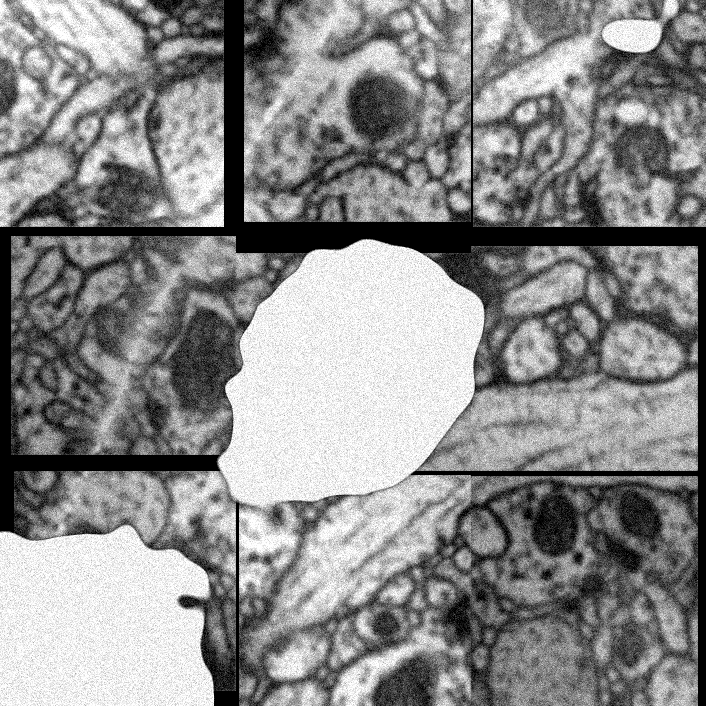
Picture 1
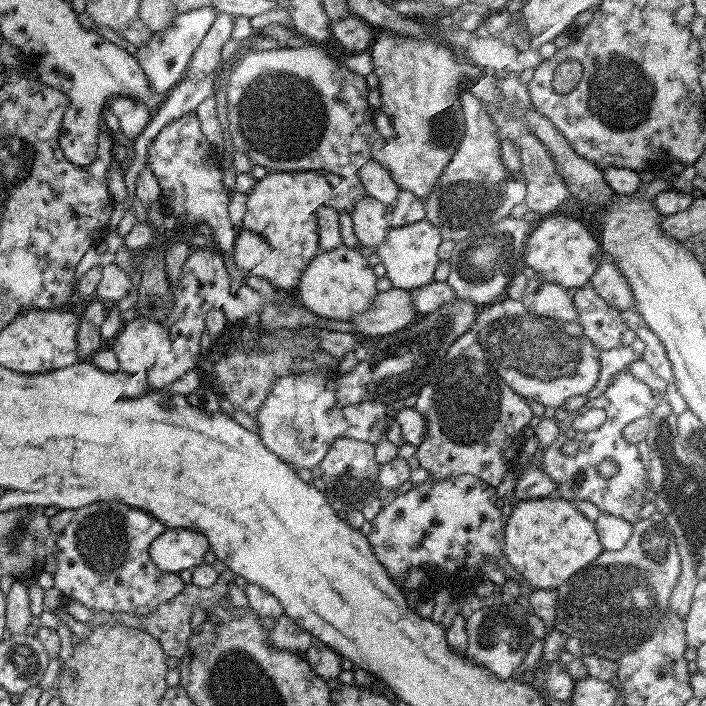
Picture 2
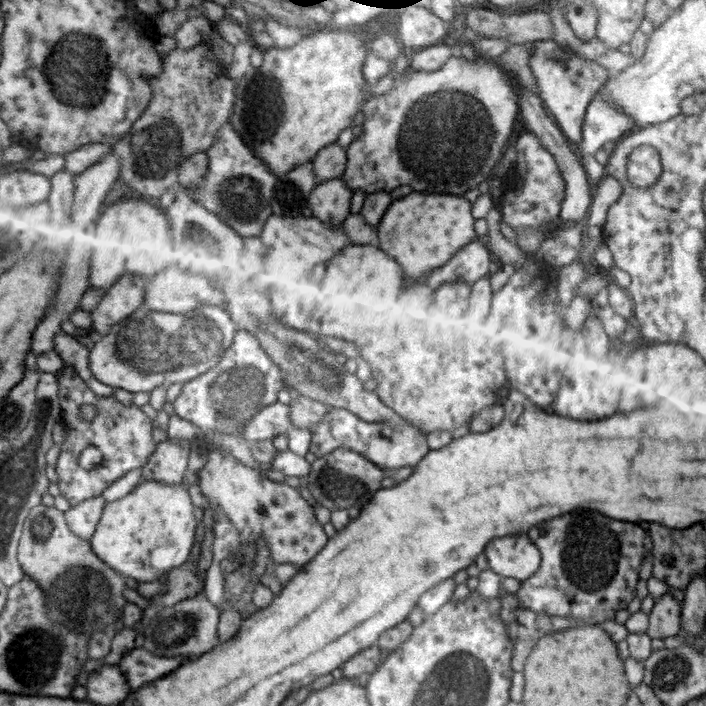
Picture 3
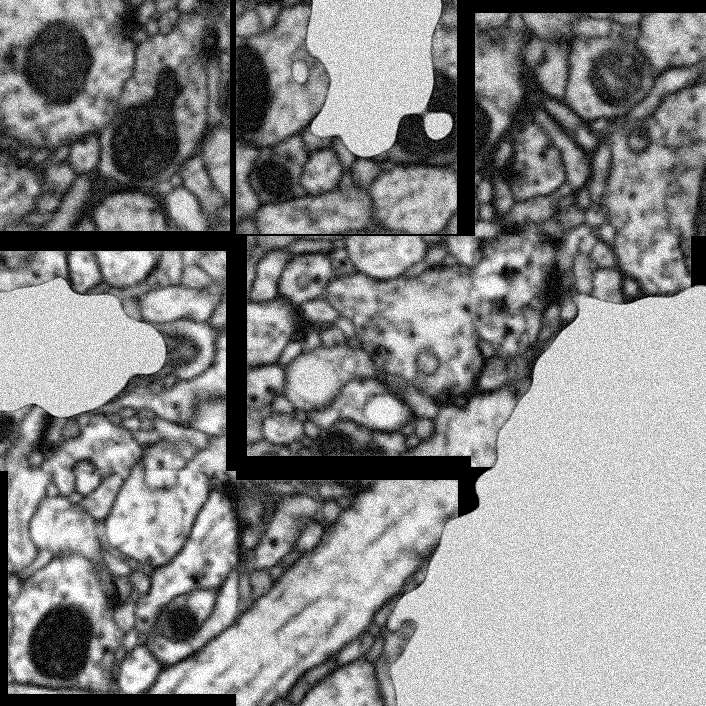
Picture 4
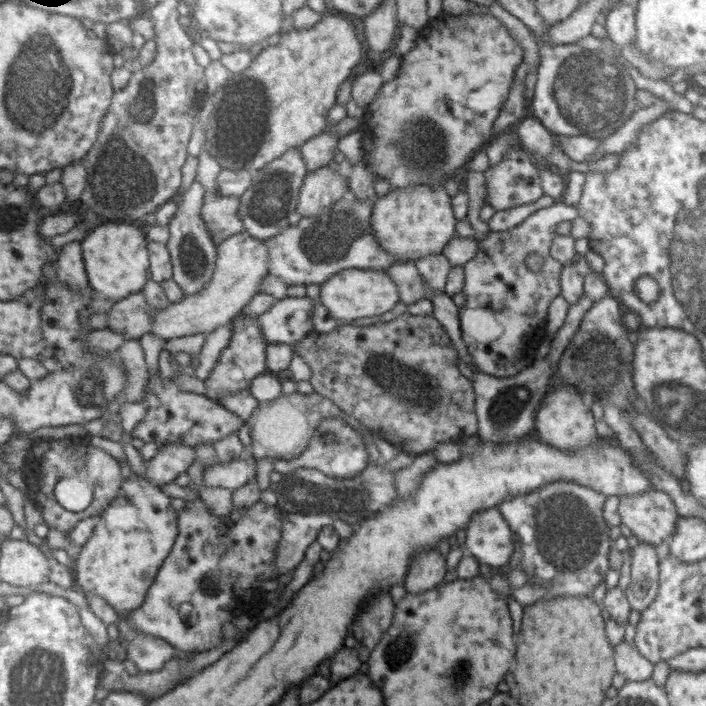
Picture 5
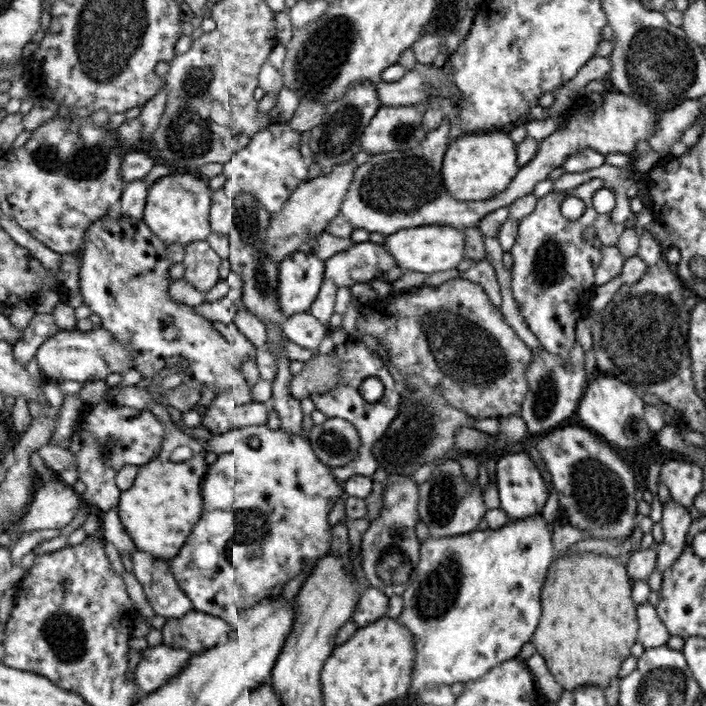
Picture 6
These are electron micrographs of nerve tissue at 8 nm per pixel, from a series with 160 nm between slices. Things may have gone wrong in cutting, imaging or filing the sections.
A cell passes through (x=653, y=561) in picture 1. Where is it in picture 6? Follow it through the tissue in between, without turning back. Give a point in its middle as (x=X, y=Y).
(x=684, y=481)

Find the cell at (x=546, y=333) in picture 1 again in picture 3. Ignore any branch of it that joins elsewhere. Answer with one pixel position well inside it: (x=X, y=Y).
(x=577, y=397)

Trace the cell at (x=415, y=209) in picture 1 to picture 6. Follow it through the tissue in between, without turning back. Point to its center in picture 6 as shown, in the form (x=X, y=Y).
(x=479, y=168)

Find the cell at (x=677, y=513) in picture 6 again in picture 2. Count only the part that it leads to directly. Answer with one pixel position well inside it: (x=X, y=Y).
(x=19, y=616)

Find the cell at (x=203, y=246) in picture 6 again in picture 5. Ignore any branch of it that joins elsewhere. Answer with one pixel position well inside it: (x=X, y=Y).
(x=132, y=316)

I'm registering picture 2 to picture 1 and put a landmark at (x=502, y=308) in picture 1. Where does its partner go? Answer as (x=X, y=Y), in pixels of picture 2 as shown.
(x=179, y=300)

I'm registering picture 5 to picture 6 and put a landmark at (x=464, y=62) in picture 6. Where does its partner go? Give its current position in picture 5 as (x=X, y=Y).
(x=396, y=103)

